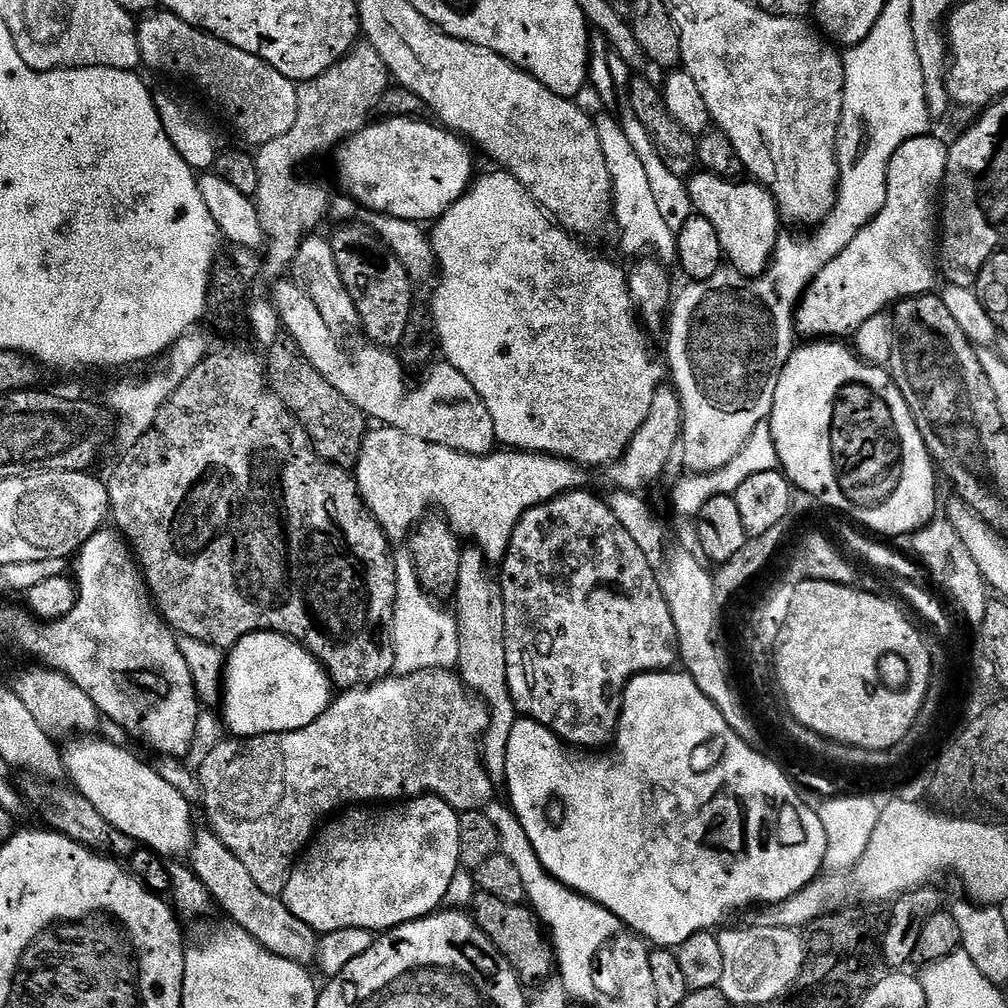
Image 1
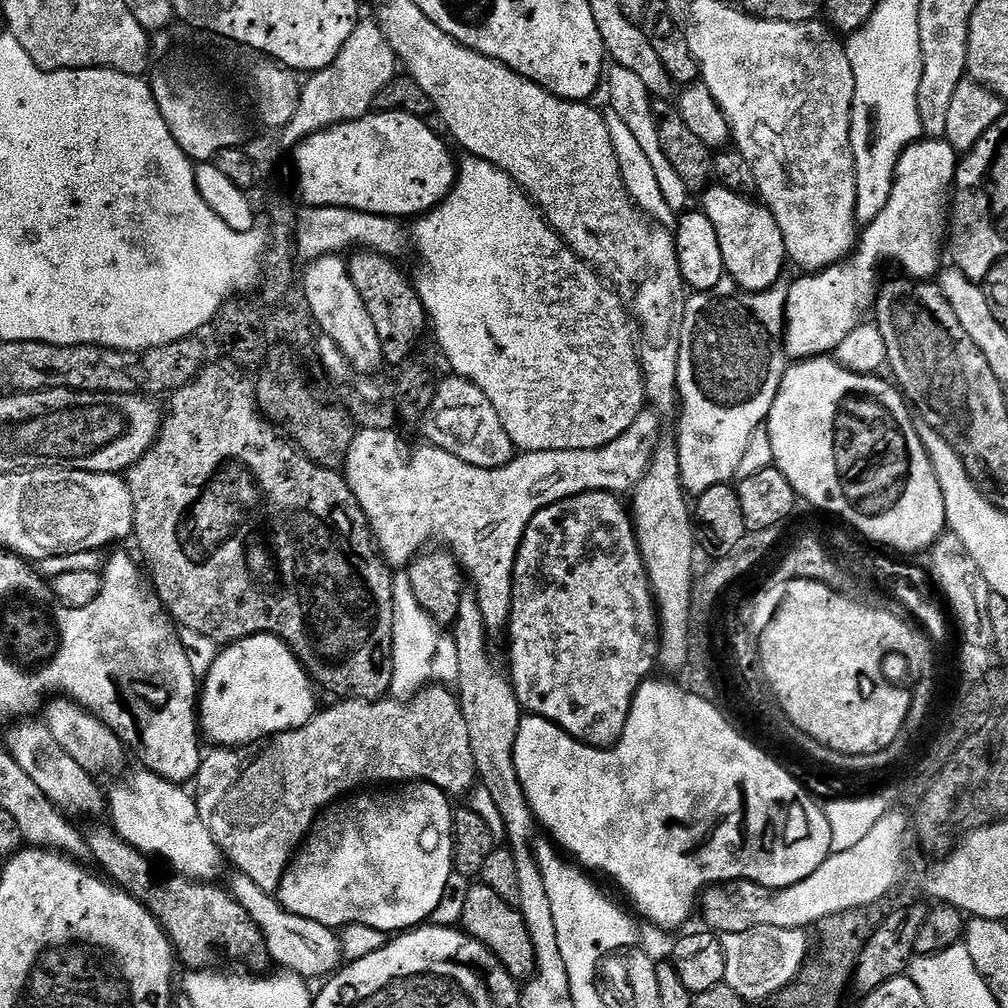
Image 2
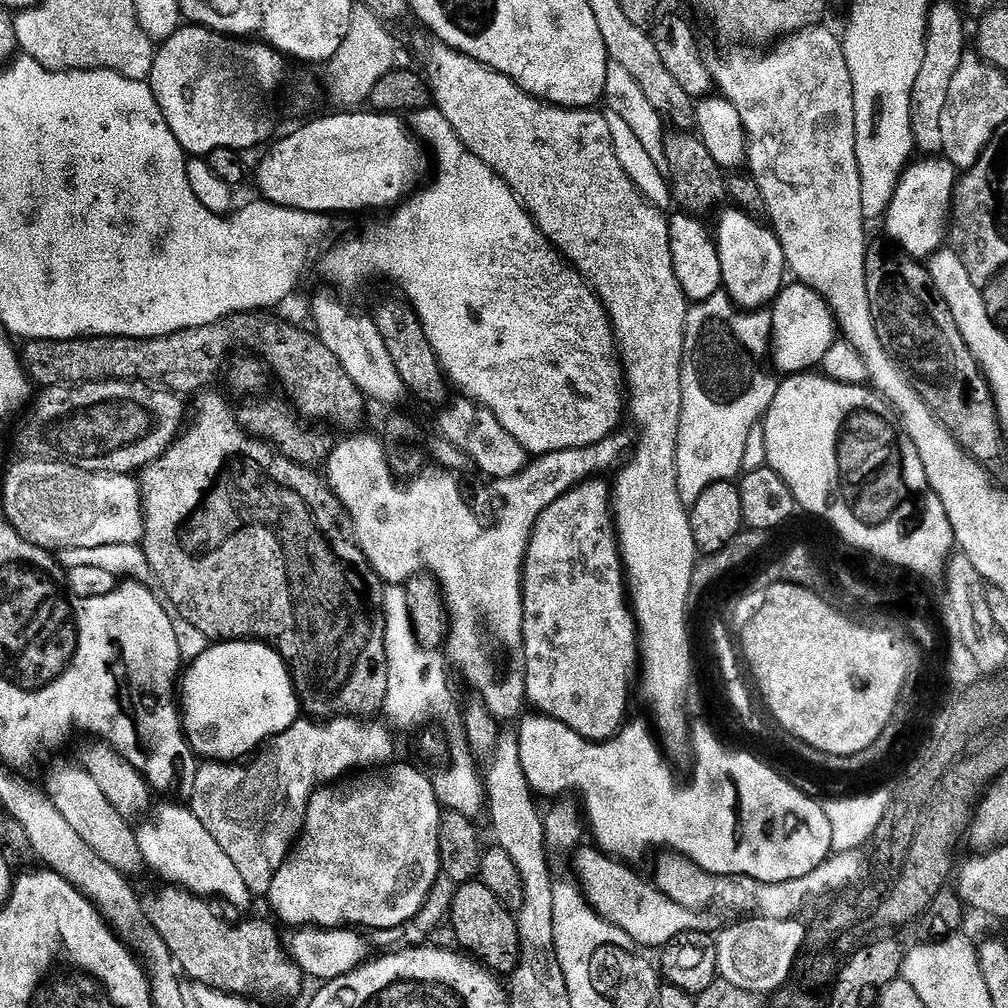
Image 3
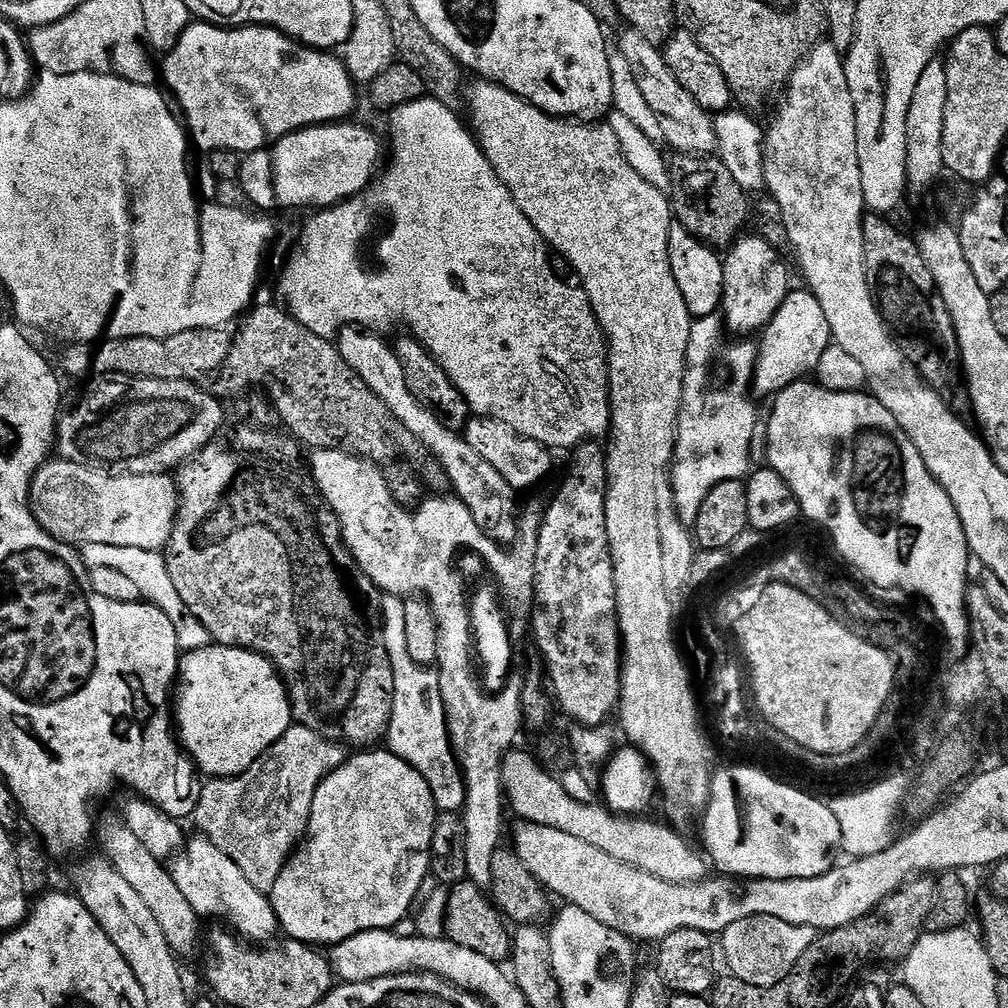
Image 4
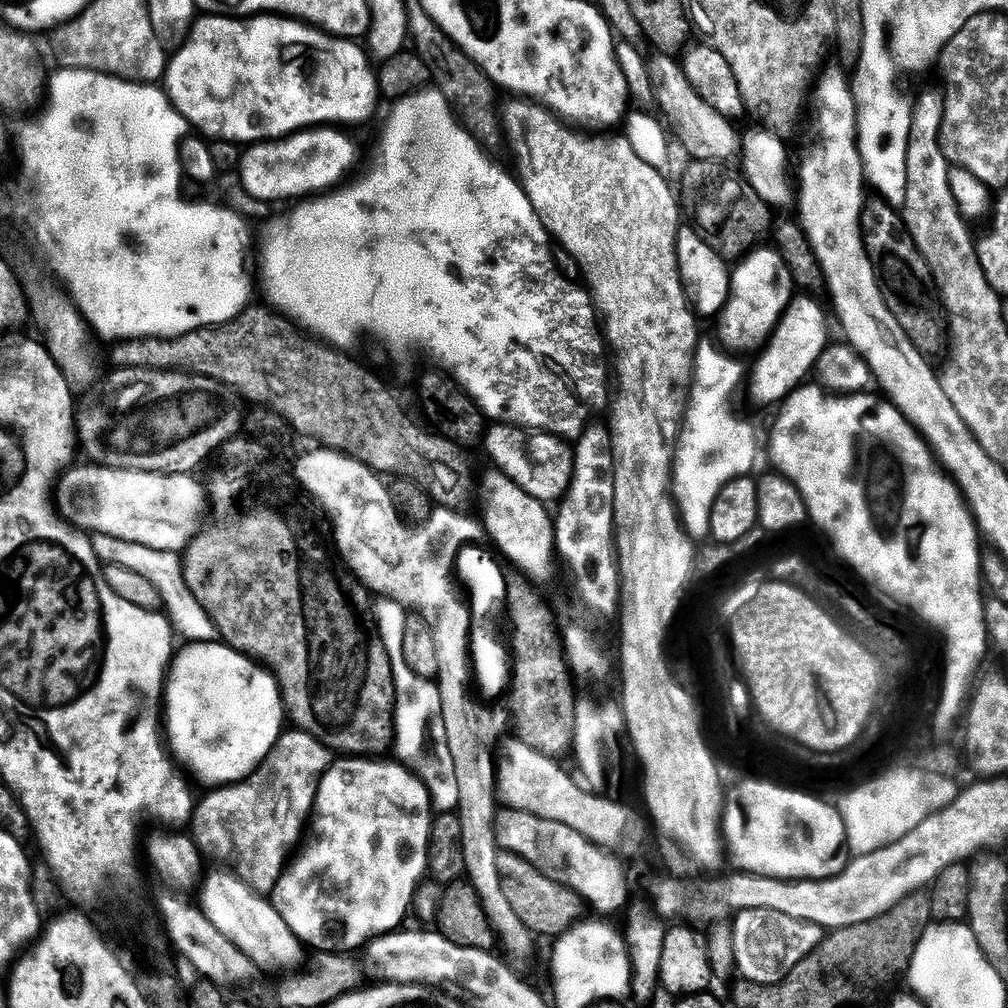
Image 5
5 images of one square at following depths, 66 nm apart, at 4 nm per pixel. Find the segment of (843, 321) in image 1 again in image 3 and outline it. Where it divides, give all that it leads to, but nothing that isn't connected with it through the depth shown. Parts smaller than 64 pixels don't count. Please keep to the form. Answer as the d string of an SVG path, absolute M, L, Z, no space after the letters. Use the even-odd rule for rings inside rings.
M920 158L917 162L909 163L896 187L894 198L890 202L882 223L888 231L893 245L906 256L912 256L921 262L927 261L935 252L945 247L946 237L950 232L950 217L952 214L952 193L956 191L958 170L949 160L943 158ZM792 282L781 288L780 295L776 297L770 311L770 360L775 371L780 374L808 374L819 369L826 358L826 350L830 350L830 346L838 339L836 317L824 296L806 284Z

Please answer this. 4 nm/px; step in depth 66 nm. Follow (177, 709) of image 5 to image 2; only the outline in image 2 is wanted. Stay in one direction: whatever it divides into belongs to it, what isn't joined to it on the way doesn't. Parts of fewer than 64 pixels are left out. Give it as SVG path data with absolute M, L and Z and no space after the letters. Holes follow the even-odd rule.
M248 636L244 640L238 640L227 645L228 648L225 650L217 651L216 660L213 661L208 671L208 675L203 677L202 680L202 691L198 696L198 728L205 737L208 736L213 740L213 745L223 746L228 750L236 750L241 746L248 746L244 744L252 744L263 741L265 738L271 738L277 736L279 732L289 732L292 728L301 728L304 723L312 719L318 711L318 705L316 705L316 696L318 697L317 689L314 687L312 679L308 677L308 672L298 662L298 658L292 652L288 645L283 644L277 636Z

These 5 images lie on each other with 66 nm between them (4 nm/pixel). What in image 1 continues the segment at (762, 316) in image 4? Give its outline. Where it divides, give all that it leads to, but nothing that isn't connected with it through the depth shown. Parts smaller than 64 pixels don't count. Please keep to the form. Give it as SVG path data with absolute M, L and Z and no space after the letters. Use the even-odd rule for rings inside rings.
M700 170L687 181L687 186L695 215L706 218L706 222L714 226L727 263L744 276L755 278L762 275L772 262L776 242L782 235L782 217L776 199L767 188L755 182L742 183Z

